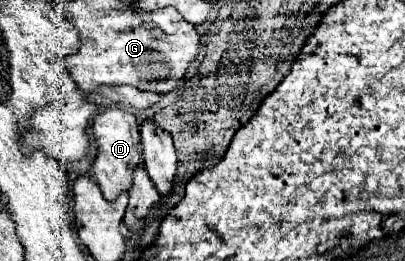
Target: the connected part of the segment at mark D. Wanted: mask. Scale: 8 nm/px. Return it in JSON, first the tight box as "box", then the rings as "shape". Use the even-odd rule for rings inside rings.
{"box":[91,108,143,202],"shape":[[[109,108],[101,114],[97,114],[93,122],[93,136],[97,144],[97,156],[93,160],[91,174],[95,182],[99,184],[105,200],[113,202],[121,192],[127,192],[133,184],[133,172],[137,166],[143,164],[143,152],[141,152],[141,134],[139,124],[133,114],[121,110],[121,108]]]}

